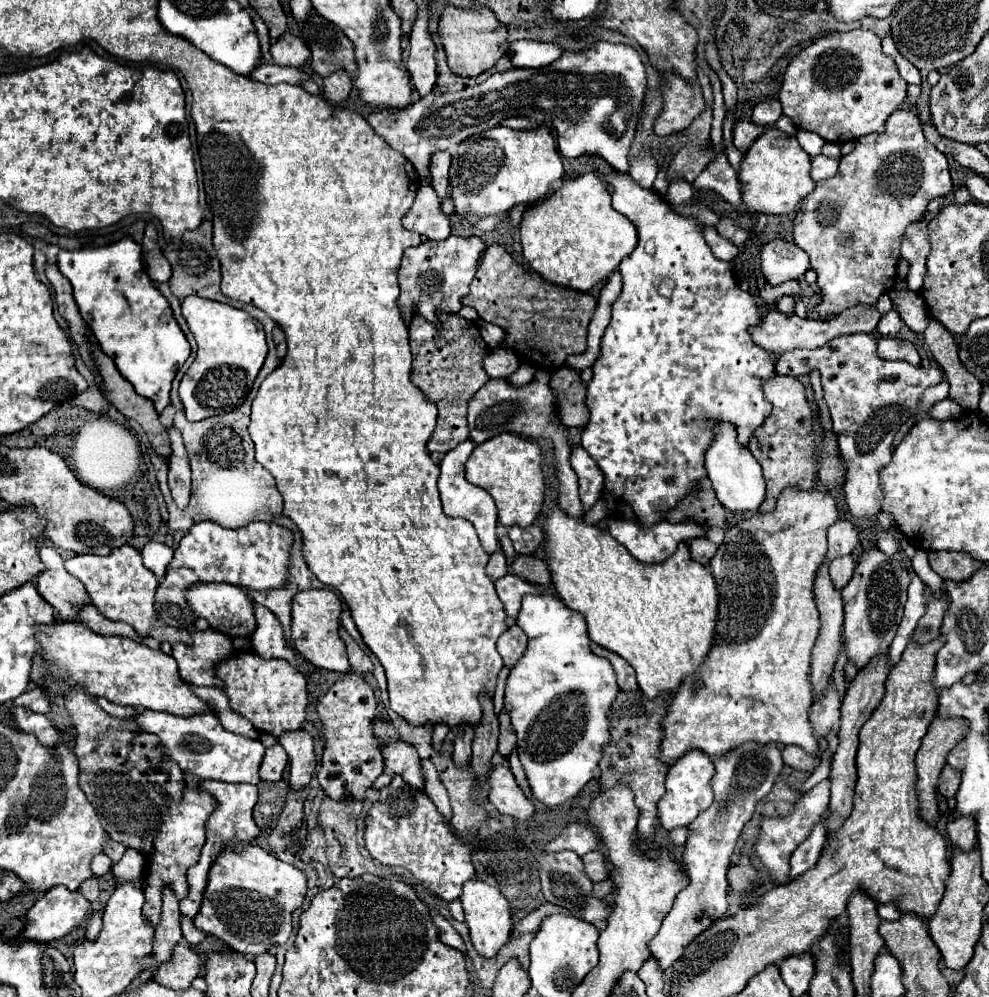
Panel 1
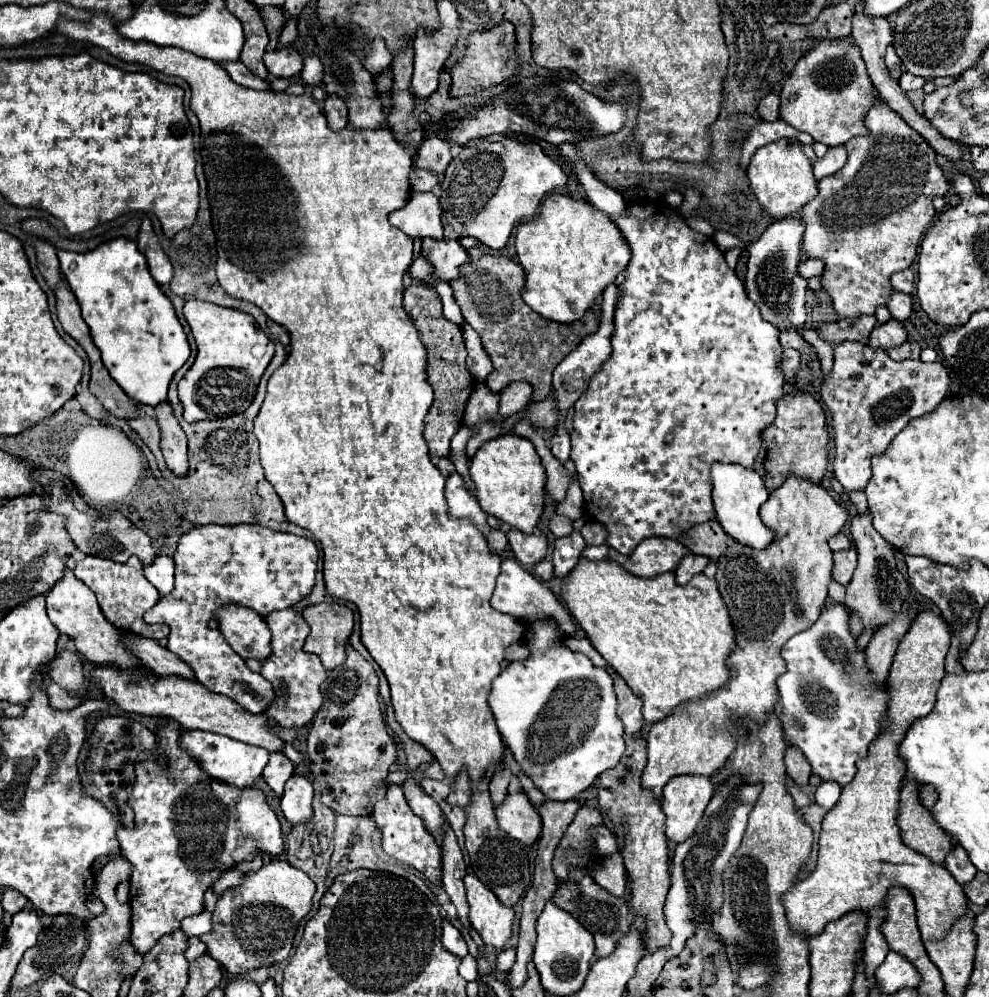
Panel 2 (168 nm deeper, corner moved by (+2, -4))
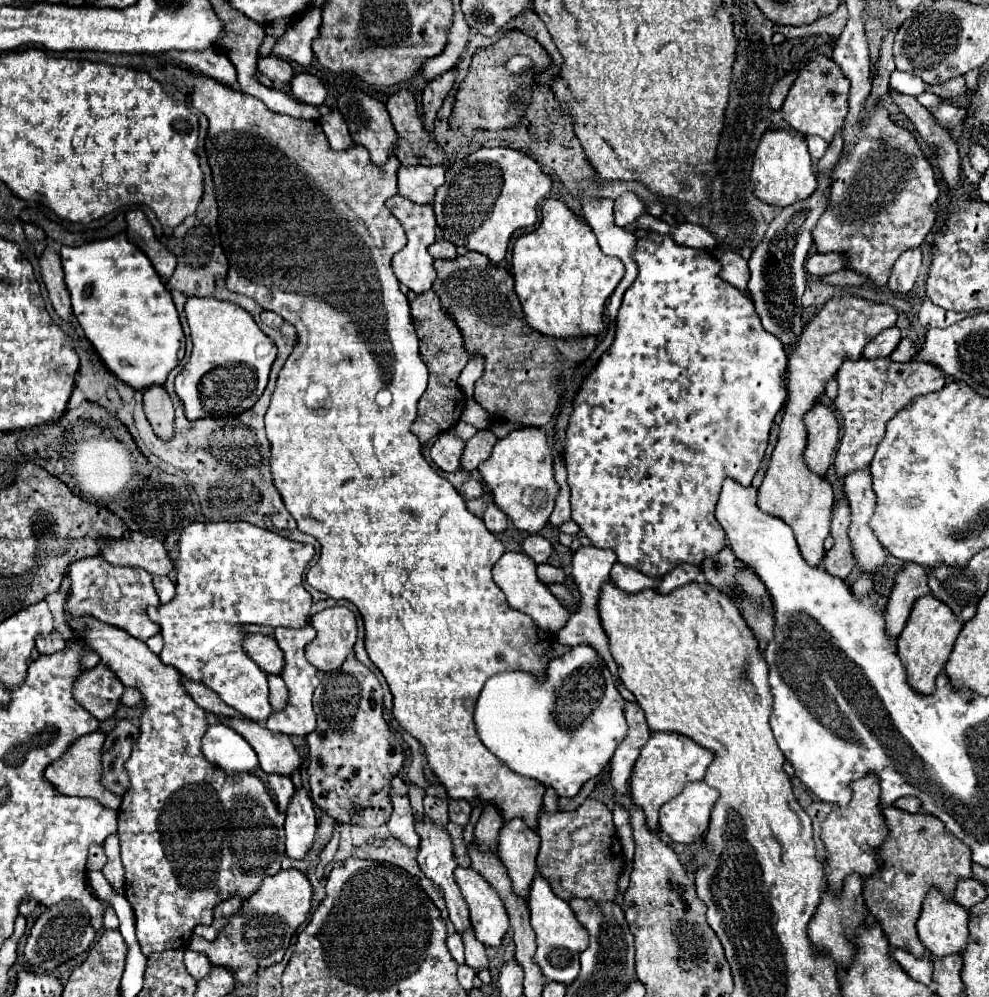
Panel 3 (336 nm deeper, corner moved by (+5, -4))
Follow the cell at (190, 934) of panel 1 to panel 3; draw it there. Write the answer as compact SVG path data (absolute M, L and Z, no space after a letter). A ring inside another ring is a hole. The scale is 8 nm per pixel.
M186 950L184 954L184 964L186 964L186 970L188 974L194 978L194 980L202 980L210 974L210 960L204 956L204 954L198 954L194 950Z

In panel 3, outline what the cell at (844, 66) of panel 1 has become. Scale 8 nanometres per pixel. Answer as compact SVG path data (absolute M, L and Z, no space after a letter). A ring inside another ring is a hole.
M816 56L796 78L792 84L784 106L782 106L782 118L798 132L804 136L820 136L826 142L832 142L834 134L842 128L846 112L848 112L848 90L850 90L850 80L842 74L838 64L834 64L832 58L826 56Z

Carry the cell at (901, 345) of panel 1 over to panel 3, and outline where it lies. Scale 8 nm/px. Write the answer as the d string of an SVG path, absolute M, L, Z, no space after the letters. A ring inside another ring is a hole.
M902 338L902 340L900 340L900 344L896 346L896 350L892 352L892 356L890 356L890 358L892 358L894 362L910 362L914 354L916 354L914 342L912 342L912 340L908 340L908 338Z

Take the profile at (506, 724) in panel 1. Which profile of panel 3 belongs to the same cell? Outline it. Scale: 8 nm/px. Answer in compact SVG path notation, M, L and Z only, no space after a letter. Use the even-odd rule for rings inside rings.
M486 804L480 820L474 826L474 842L478 844L480 852L496 852L500 828L502 828L500 812L492 804Z

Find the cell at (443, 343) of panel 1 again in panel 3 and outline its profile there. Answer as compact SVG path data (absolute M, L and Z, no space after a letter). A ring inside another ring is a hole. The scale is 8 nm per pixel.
M432 290L424 294L408 292L406 296L410 302L410 314L420 340L420 356L430 372L428 388L418 400L418 416L412 424L412 432L418 436L420 444L426 444L430 438L436 438L440 432L450 430L460 420L466 398L456 380L462 368L468 364L468 354L462 348L462 336L456 324L440 310L440 300Z

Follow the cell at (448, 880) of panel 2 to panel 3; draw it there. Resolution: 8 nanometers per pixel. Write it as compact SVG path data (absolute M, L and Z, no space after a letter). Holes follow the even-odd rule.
M470 930L466 936L462 936L462 940L464 940L464 946L466 946L466 964L468 964L470 968L474 968L476 972L488 968L486 948L484 948L482 942L476 940L476 936L472 934L472 930Z

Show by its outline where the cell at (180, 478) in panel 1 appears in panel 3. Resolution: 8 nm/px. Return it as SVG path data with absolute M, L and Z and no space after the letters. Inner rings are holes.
M152 386L144 392L144 412L154 432L162 440L170 440L174 432L174 406L164 386Z

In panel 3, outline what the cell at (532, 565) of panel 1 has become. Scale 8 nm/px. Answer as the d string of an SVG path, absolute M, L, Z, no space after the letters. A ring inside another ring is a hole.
M538 564L538 578L544 584L552 584L552 582L566 582L566 574L562 568L554 568L550 564Z

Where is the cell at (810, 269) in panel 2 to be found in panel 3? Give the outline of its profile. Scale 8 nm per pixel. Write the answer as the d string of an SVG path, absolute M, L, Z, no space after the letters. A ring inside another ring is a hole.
M832 252L832 254L812 254L808 258L808 262L806 262L806 270L812 276L826 276L826 274L844 270L846 264L848 264L848 258L838 254L838 252Z

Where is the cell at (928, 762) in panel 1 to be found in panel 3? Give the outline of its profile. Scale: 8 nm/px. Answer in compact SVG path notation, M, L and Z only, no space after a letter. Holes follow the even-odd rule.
M890 804L882 810L882 816L888 836L878 846L878 870L864 878L864 904L882 924L882 930L894 948L922 956L926 949L916 930L922 902L932 888L938 888L946 898L952 898L958 880L972 878L970 848L960 840L954 840L954 836L946 836L944 826L930 814L902 812Z

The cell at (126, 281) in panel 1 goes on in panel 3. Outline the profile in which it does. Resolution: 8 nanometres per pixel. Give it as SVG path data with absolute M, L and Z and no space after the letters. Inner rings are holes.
M118 234L84 246L62 246L60 258L74 316L106 368L134 390L146 390L148 386L164 384L168 372L184 358L184 332L172 296L166 286L162 286L162 280L146 254L128 242L126 234Z

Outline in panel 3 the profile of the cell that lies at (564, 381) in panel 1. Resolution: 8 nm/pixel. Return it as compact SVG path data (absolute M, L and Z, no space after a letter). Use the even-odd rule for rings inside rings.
M480 430L474 438L466 442L466 448L462 452L462 468L466 472L476 470L480 462L490 458L494 444L496 444L496 436L490 430Z

